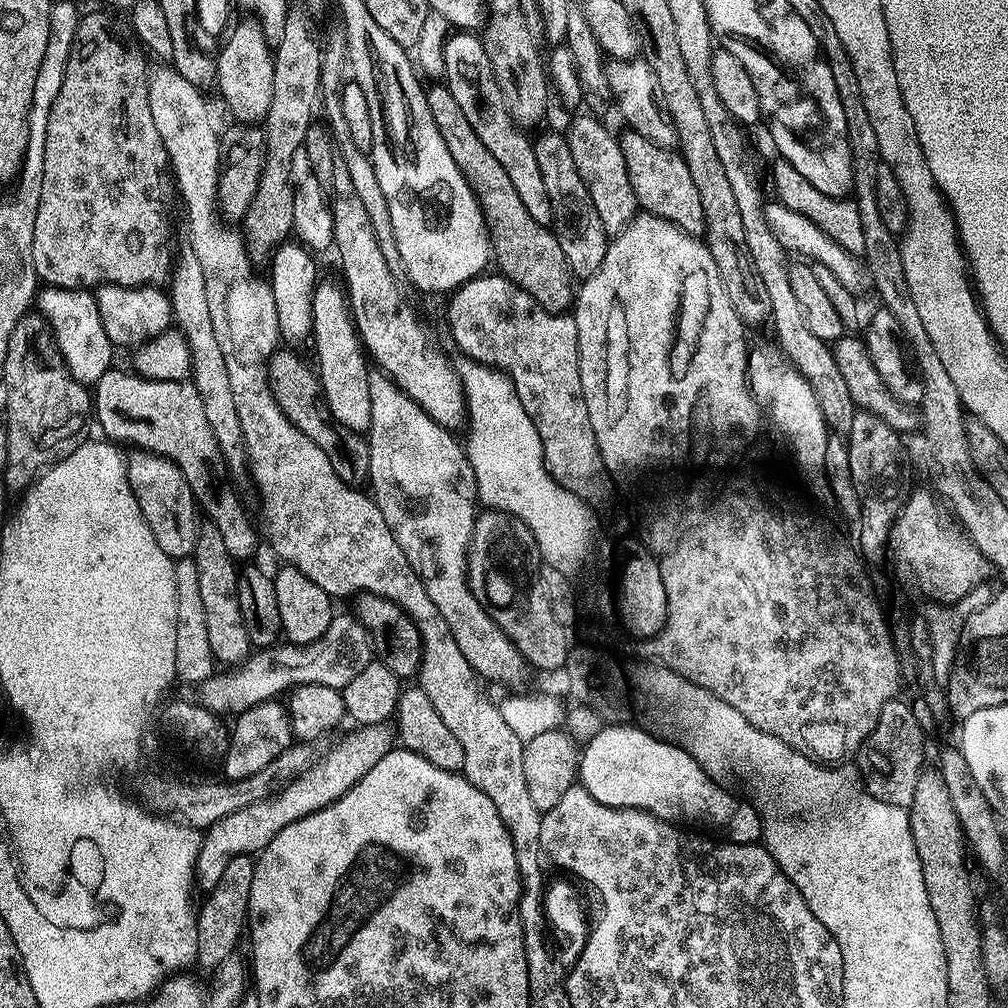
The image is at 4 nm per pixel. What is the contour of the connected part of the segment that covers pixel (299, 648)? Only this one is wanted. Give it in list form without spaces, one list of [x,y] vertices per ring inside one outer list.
[[[336,614],[333,615],[330,626],[326,626],[326,634],[322,634],[322,638],[318,638],[314,642],[309,644],[280,642],[275,646],[253,651],[245,662],[235,667],[235,670],[224,672],[228,674],[222,676],[213,674],[210,679],[203,680],[198,686],[198,692],[200,692],[199,703],[207,708],[209,712],[239,714],[250,707],[254,707],[255,704],[271,701],[273,698],[279,697],[280,691],[283,693],[297,684],[317,684],[318,686],[344,689],[353,678],[358,676],[373,661],[373,658],[372,640],[355,615],[340,616],[340,614]]]

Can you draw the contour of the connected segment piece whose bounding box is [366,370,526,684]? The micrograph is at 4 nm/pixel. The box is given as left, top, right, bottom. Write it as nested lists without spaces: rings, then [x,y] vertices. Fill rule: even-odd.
[[[379,370],[369,371],[370,382],[370,426],[366,433],[368,441],[368,479],[372,484],[370,495],[373,502],[382,510],[382,518],[391,521],[395,516],[400,520],[391,521],[392,533],[402,546],[402,554],[410,562],[410,566],[418,574],[426,594],[438,606],[438,614],[446,618],[446,626],[450,626],[450,634],[454,634],[454,642],[458,642],[458,650],[466,654],[466,662],[481,681],[493,680],[496,684],[520,684],[524,680],[526,661],[519,650],[510,642],[508,635],[497,626],[494,618],[486,614],[484,607],[474,598],[468,585],[468,547],[472,537],[471,527],[466,523],[456,524],[456,516],[475,517],[478,512],[476,479],[474,466],[470,466],[465,445],[455,440],[449,429],[443,428],[409,399],[392,380]],[[424,516],[432,516],[432,524],[423,524]]]

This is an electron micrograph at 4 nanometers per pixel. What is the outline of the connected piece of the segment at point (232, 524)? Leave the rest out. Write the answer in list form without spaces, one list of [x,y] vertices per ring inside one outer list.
[[[110,370],[98,378],[94,385],[94,420],[100,423],[100,428],[109,441],[124,446],[124,443],[133,444],[133,449],[141,452],[152,452],[156,456],[166,458],[182,470],[190,490],[194,494],[196,503],[207,523],[213,524],[222,534],[222,541],[234,558],[248,556],[256,548],[256,530],[236,494],[233,481],[228,475],[228,466],[224,463],[224,455],[210,430],[210,422],[206,422],[206,409],[202,406],[202,398],[198,394],[195,384],[188,380],[162,382],[161,380],[147,380],[139,374],[116,372]]]

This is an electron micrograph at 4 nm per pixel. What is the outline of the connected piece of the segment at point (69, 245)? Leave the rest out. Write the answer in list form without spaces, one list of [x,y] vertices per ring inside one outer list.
[[[104,12],[83,13],[70,50],[70,62],[66,62],[62,90],[58,90],[50,122],[46,122],[42,195],[34,220],[31,258],[37,279],[49,287],[85,289],[102,284],[159,287],[169,281],[174,268],[174,254],[166,247],[170,218],[164,200],[164,192],[173,191],[174,177],[166,146],[162,146],[150,115],[149,61],[139,47],[123,44],[111,24],[111,18]]]

